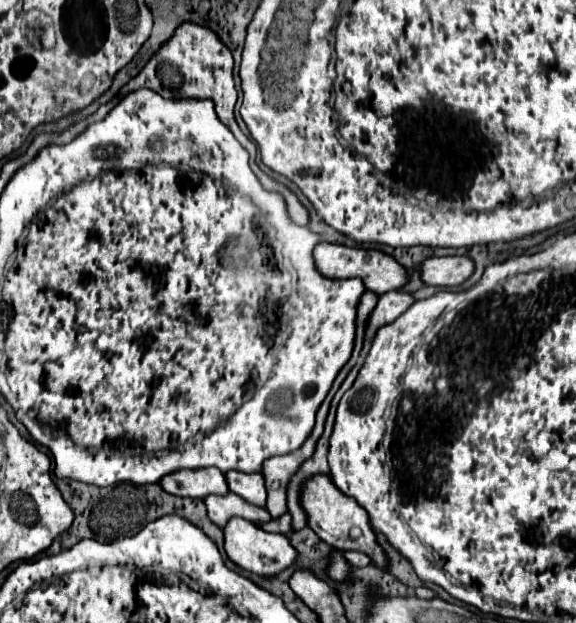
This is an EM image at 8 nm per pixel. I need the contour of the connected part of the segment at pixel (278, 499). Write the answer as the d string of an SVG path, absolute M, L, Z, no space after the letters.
M312 431L312 435L308 435L308 443L304 443L304 447L300 447L300 451L292 451L292 455L280 455L280 457L268 459L268 463L264 463L262 475L264 475L264 483L266 483L266 491L268 491L266 511L272 517L278 517L288 511L286 509L288 479L298 471L300 463L304 463L308 457L312 457L312 451L314 451L320 435L322 435L322 431Z

